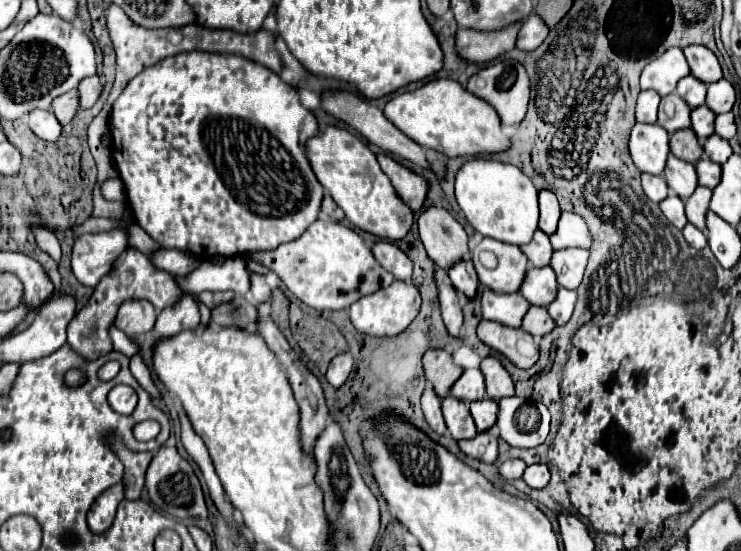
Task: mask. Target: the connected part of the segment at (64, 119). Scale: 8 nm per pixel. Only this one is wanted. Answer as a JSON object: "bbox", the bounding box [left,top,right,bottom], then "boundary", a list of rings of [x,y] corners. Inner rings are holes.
{"bbox":[51,89,79,125],"boundary":[[[75,89],[69,91],[69,93],[65,93],[65,95],[59,95],[51,103],[53,113],[55,113],[55,117],[57,117],[57,121],[61,125],[67,125],[73,119],[73,115],[77,113],[77,105],[79,105],[79,95],[77,95]]]}

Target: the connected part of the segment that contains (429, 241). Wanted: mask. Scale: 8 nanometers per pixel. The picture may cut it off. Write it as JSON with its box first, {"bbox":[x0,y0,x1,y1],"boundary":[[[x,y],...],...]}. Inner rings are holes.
{"bbox":[417,205,469,271],"boundary":[[[439,205],[429,207],[419,215],[417,225],[427,255],[437,267],[447,271],[455,263],[469,257],[467,233],[447,209]]]}

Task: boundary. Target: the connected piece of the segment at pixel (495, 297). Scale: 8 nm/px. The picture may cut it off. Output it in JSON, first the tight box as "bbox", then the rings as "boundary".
{"bbox":[481,289,531,327],"boundary":[[[485,289],[481,297],[481,311],[483,319],[503,323],[507,327],[521,327],[521,321],[525,313],[529,311],[531,303],[521,295],[521,293],[495,293]]]}

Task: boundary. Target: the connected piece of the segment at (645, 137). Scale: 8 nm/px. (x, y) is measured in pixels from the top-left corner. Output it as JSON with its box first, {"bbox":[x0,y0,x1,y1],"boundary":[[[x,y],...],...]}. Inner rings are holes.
{"bbox":[629,123,669,175],"boundary":[[[637,123],[631,131],[629,151],[639,171],[651,175],[663,175],[669,157],[669,135],[663,127]]]}

